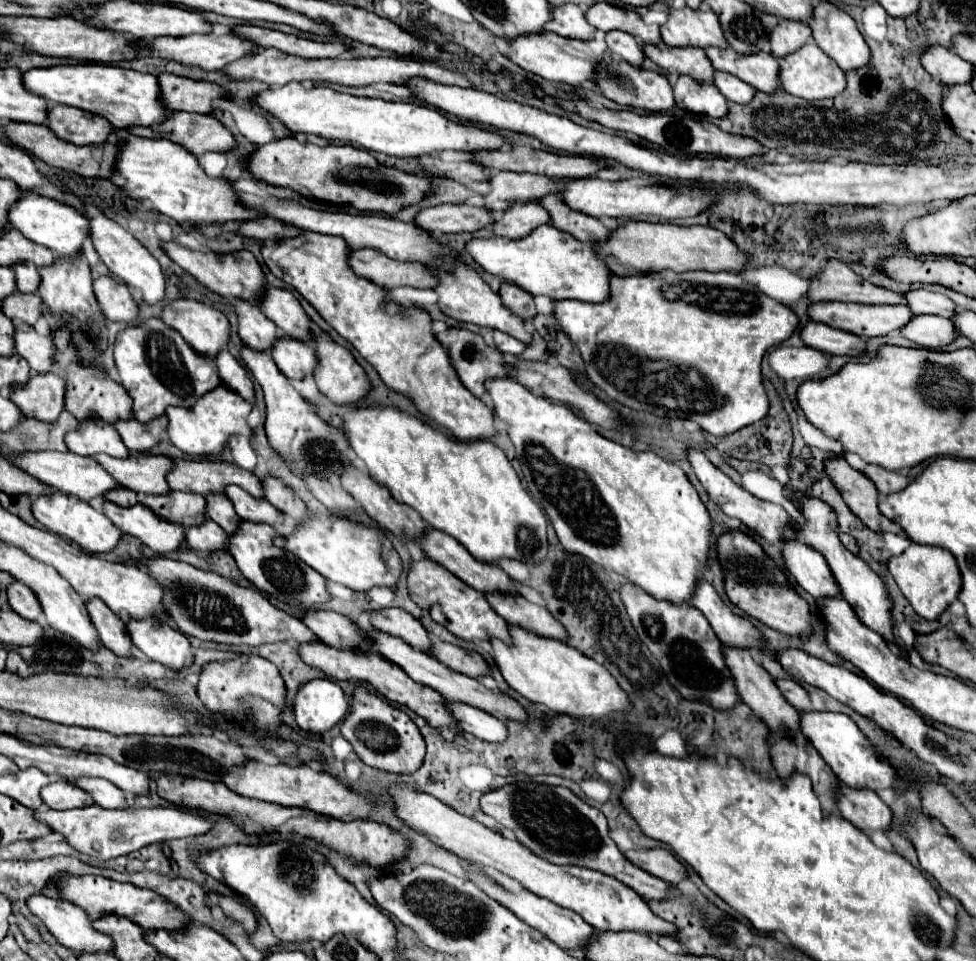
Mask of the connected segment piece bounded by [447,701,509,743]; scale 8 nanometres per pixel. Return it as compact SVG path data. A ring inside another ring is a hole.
M447 701L447 709L461 723L463 731L475 735L477 739L501 743L509 735L509 729L503 721L499 721L497 717L493 717L481 709L475 709L475 707L463 705L463 703L453 703L453 701Z

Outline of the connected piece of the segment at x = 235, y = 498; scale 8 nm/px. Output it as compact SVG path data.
M229 485L227 493L225 493L233 505L237 515L243 521L251 521L251 523L265 523L265 525L277 525L283 521L283 513L279 513L269 501L255 501L249 493L245 493L243 489L239 489L237 485Z

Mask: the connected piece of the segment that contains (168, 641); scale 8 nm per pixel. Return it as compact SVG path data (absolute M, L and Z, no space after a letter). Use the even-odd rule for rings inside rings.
M159 619L129 621L127 631L133 643L151 659L173 671L193 665L193 649L181 631L171 629Z

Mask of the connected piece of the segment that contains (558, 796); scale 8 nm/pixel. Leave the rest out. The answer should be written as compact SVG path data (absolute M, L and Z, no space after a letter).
M519 781L485 793L481 797L481 809L485 811L485 815L495 817L503 827L507 827L535 855L547 859L549 863L577 865L601 871L653 901L663 901L673 891L673 887L667 885L663 879L653 877L651 873L627 861L627 857L621 853L621 849L609 835L605 815L599 809L583 803L567 787Z

